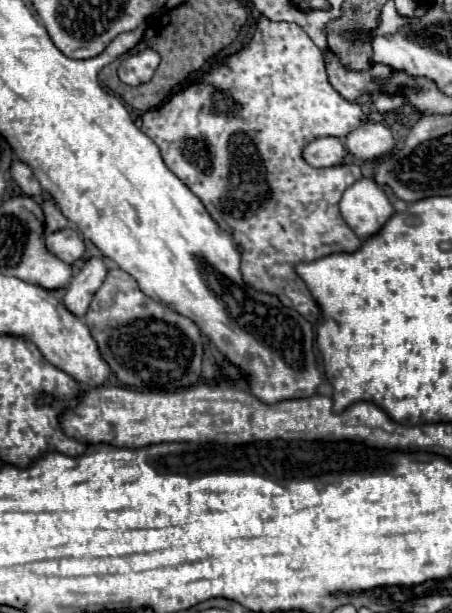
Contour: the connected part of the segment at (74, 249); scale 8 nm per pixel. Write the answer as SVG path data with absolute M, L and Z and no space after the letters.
M66 227L56 233L48 233L44 243L52 255L56 255L60 261L64 261L68 265L72 265L74 261L78 261L84 255L84 243L82 243L78 231L72 227Z

